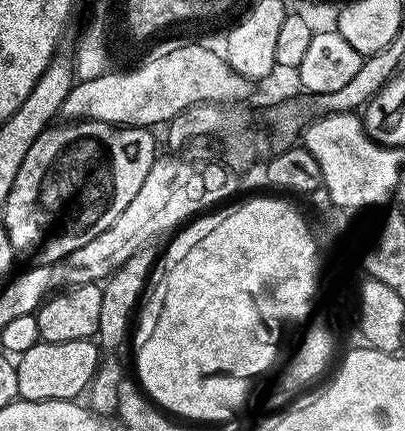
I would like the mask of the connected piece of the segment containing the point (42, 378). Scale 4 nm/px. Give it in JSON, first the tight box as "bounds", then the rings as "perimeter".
{"bounds":[16,339,99,400],"perimeter":[[[92,339],[75,342],[42,342],[20,353],[16,361],[18,397],[22,400],[77,400],[93,383],[99,367],[99,348]]]}

